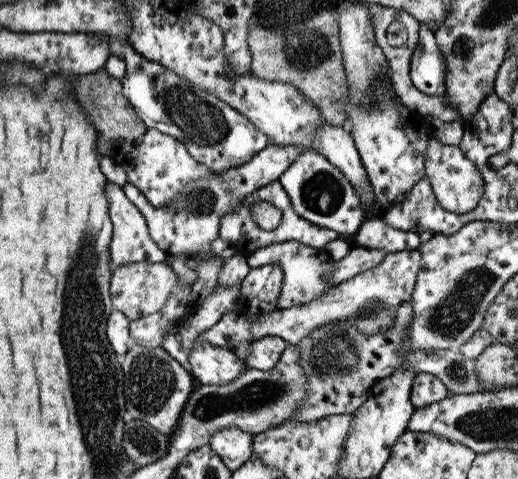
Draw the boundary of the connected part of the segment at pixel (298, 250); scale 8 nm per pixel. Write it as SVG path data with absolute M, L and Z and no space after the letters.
M295 240L284 241L255 250L247 257L247 261L251 268L269 265L271 261L281 266L284 278L279 299L276 303L278 308L286 309L308 304L313 300L317 300L318 296L323 296L333 286L330 285L327 277L330 271L334 269L335 260L328 254L326 248L309 247Z

